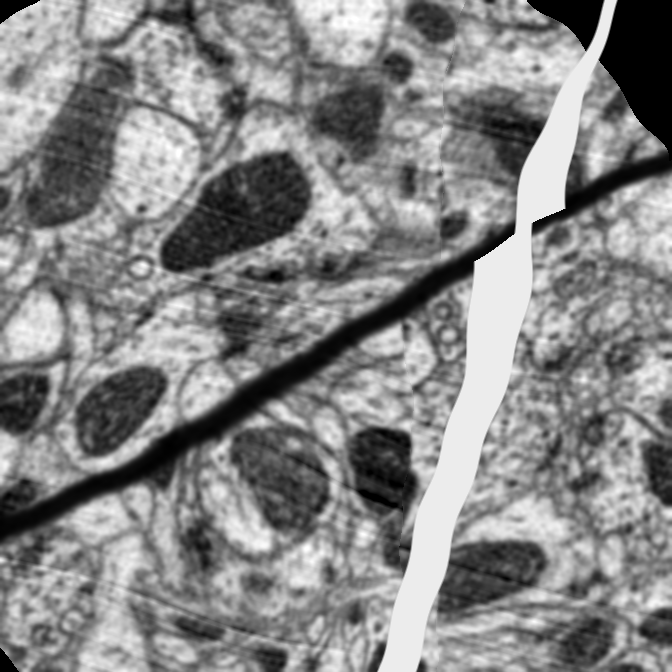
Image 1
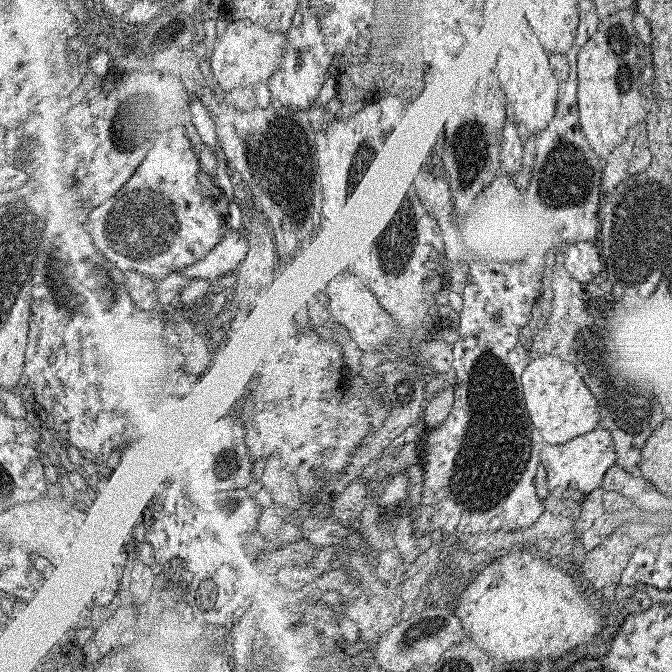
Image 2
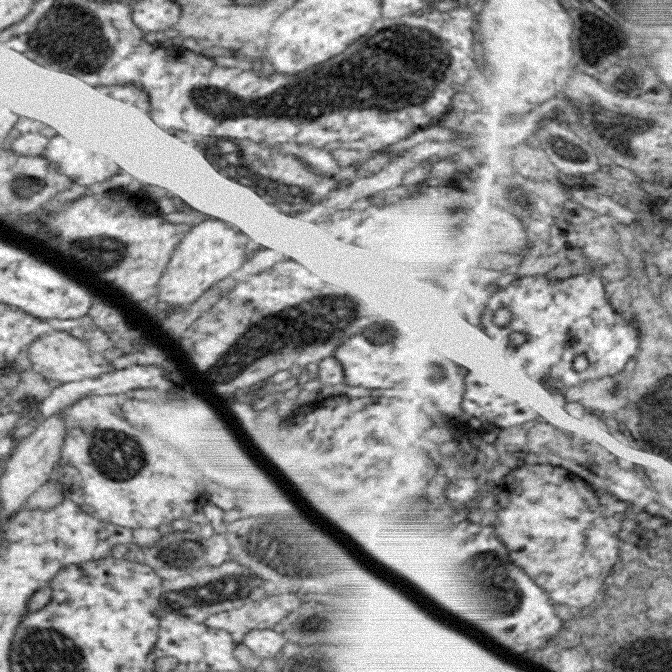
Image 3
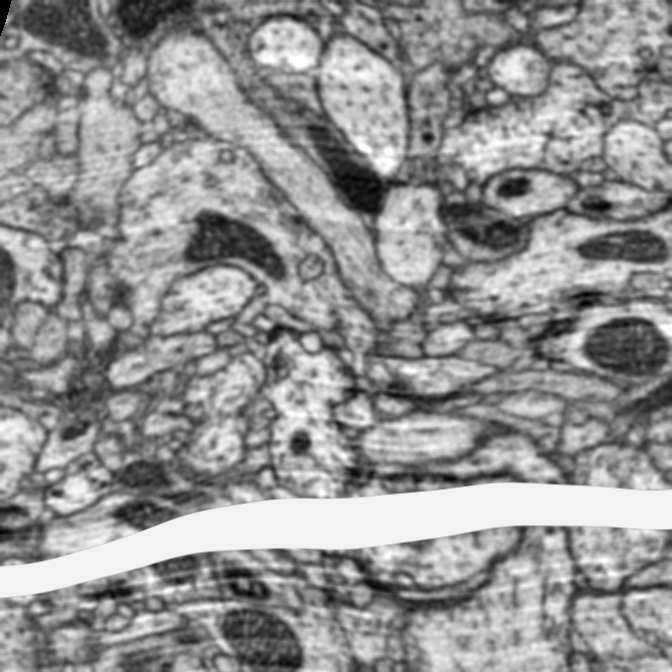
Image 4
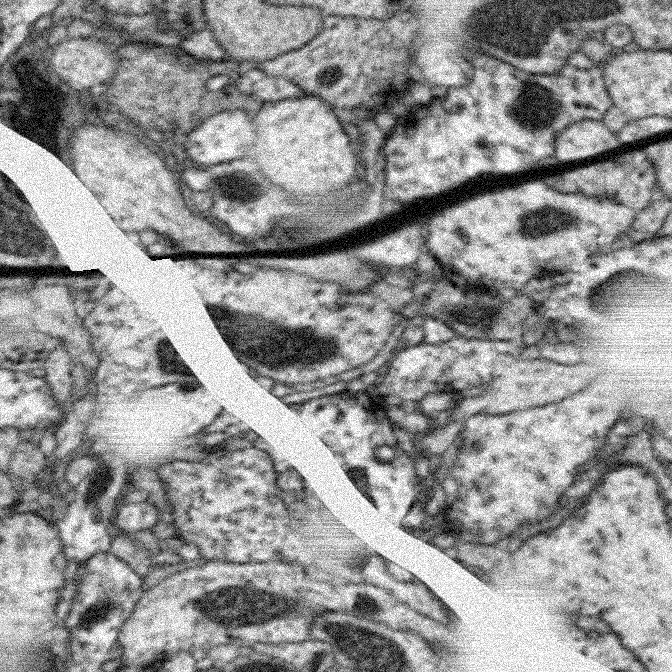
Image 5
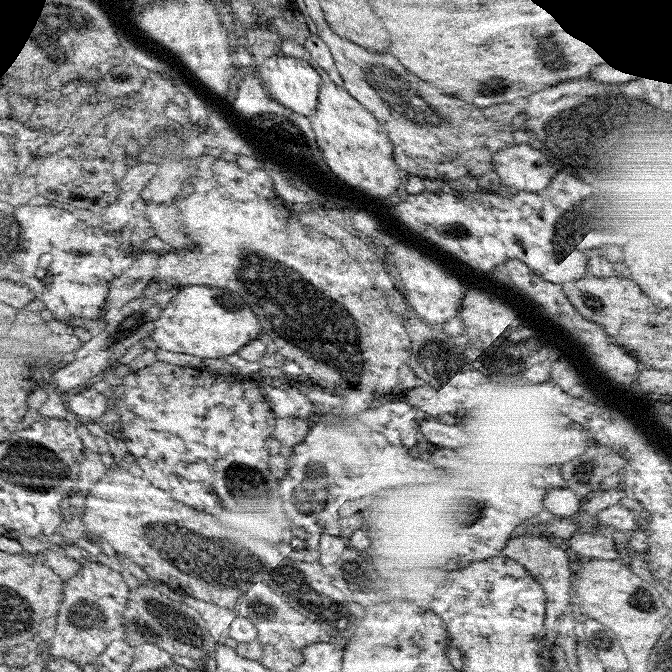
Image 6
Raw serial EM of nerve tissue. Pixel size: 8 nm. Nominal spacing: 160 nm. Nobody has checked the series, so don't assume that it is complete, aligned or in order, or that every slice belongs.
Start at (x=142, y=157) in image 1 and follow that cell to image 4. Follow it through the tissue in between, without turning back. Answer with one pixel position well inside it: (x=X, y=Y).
(x=362, y=92)

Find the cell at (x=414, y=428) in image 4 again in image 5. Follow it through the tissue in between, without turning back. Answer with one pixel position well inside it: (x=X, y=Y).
(x=528, y=383)

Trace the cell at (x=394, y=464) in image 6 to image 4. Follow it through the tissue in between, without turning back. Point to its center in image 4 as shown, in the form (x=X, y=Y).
(x=312, y=453)

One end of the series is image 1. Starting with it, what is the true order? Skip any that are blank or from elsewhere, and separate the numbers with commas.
1, 2, 3, 6, 5, 4

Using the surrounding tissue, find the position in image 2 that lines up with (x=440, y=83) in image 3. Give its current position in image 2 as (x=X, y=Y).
(x=472, y=503)

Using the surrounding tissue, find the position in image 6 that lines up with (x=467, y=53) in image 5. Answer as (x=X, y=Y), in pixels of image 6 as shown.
(x=547, y=160)

